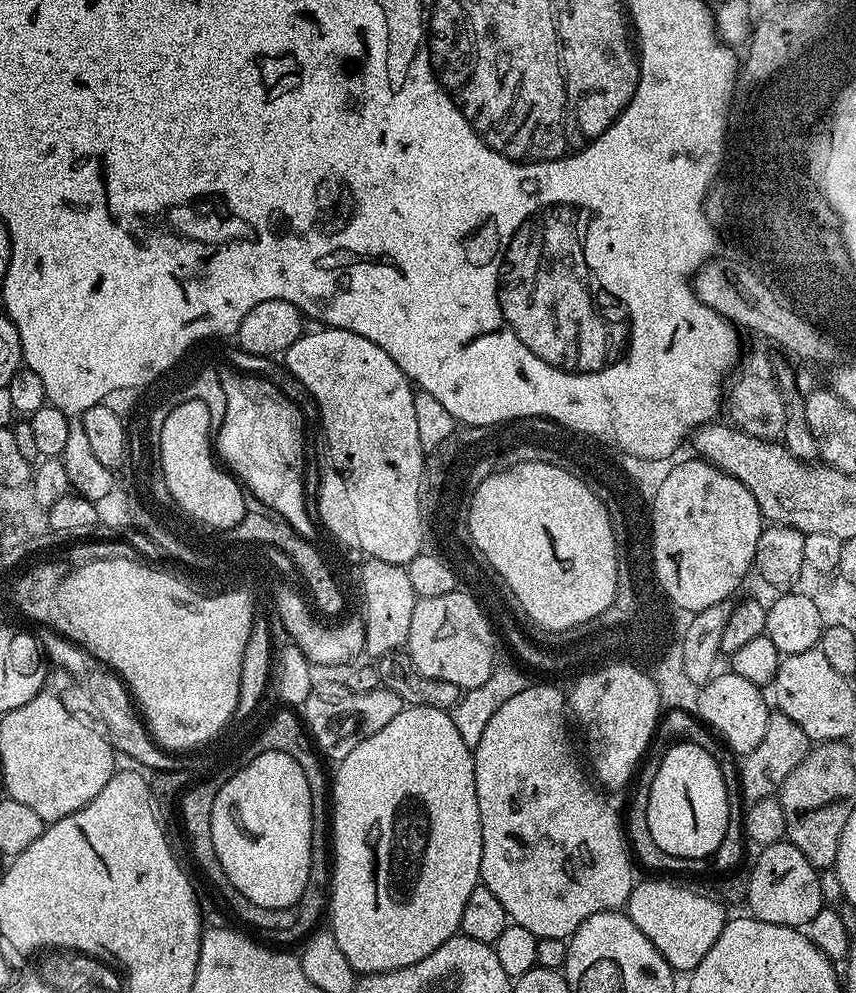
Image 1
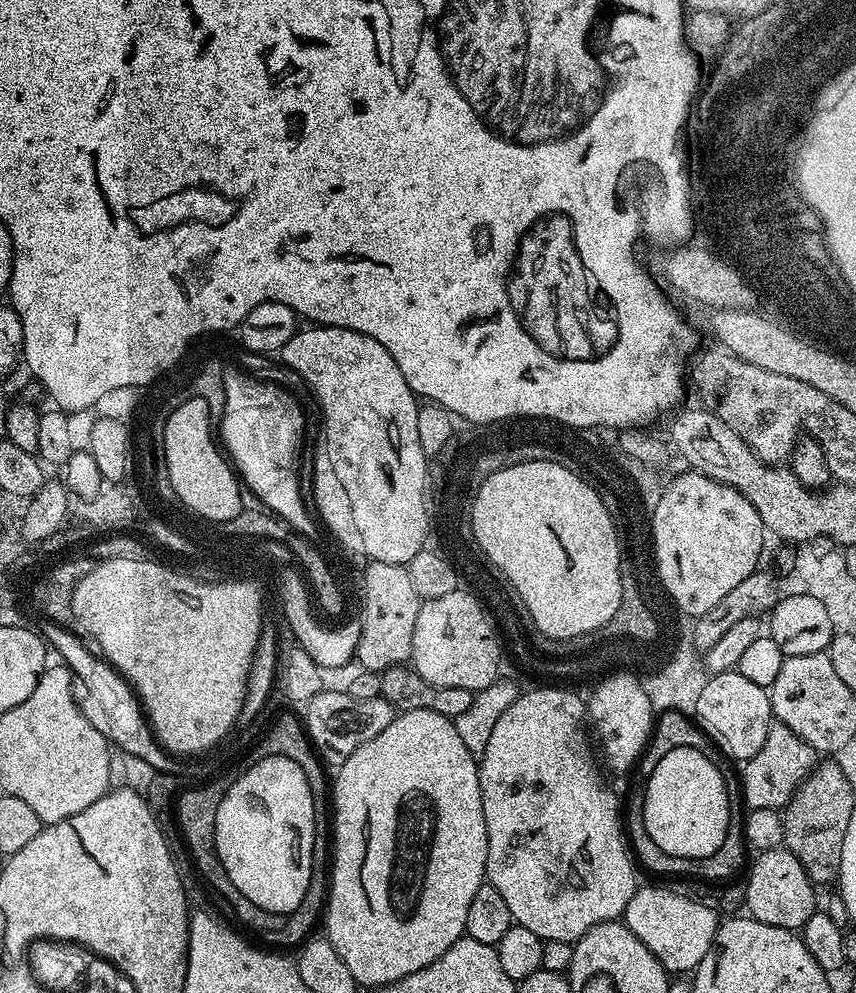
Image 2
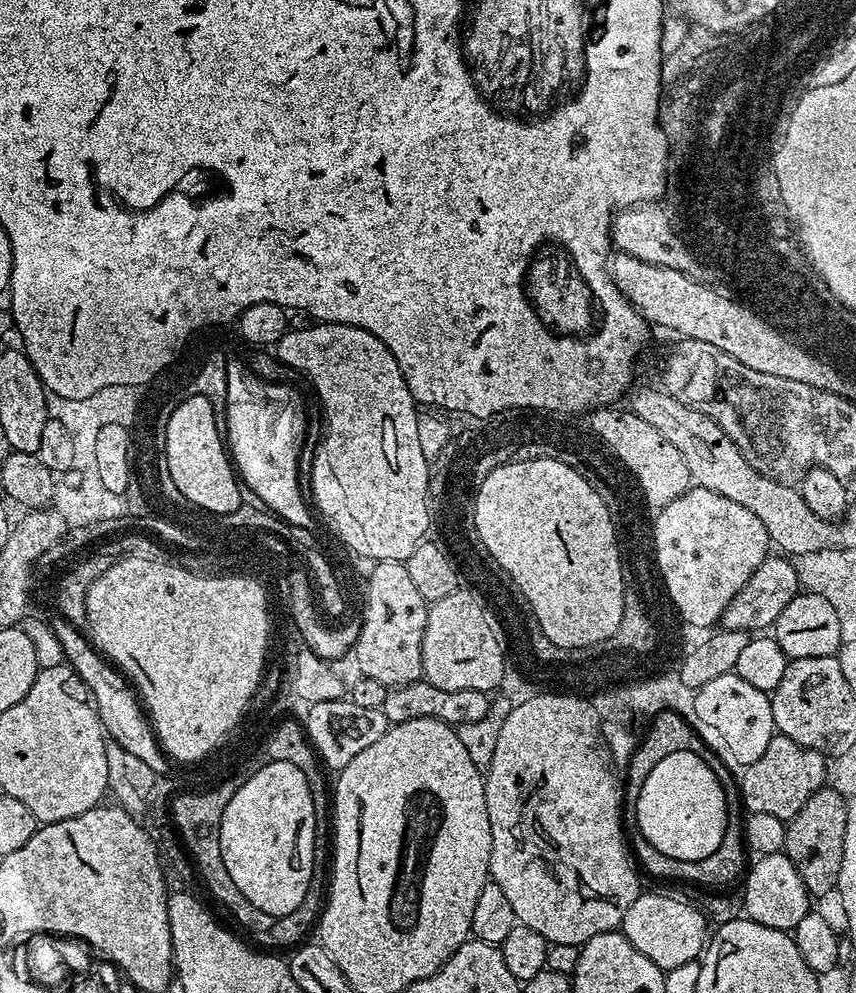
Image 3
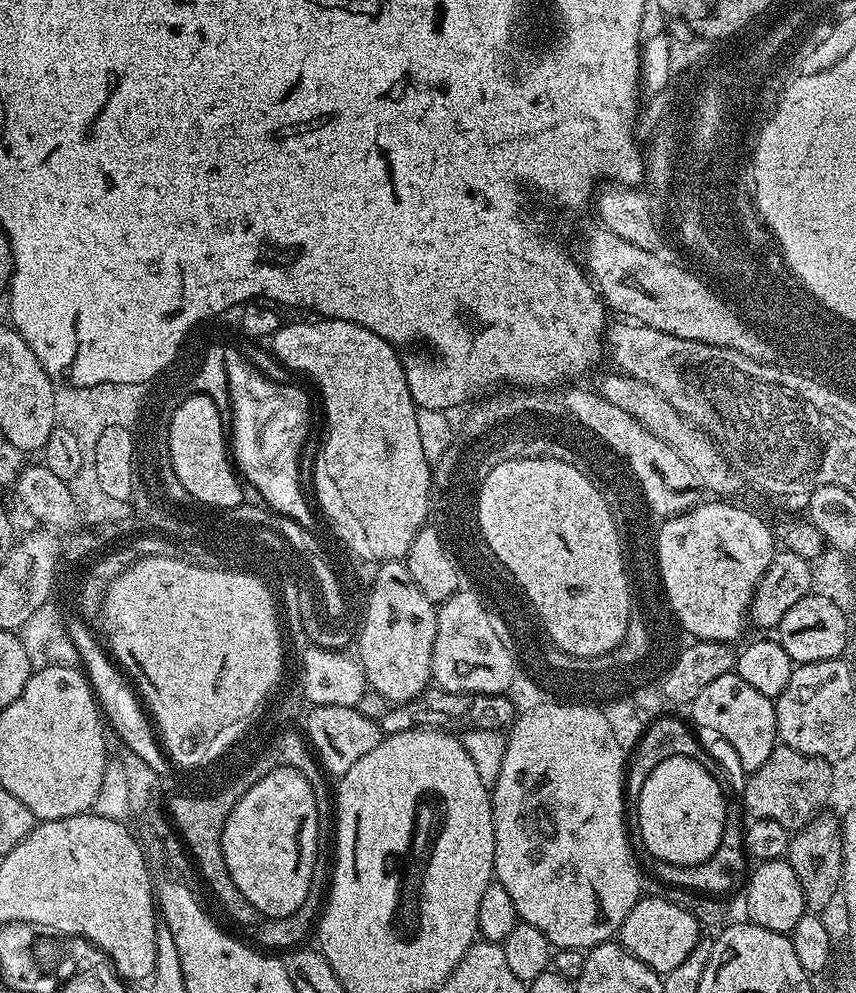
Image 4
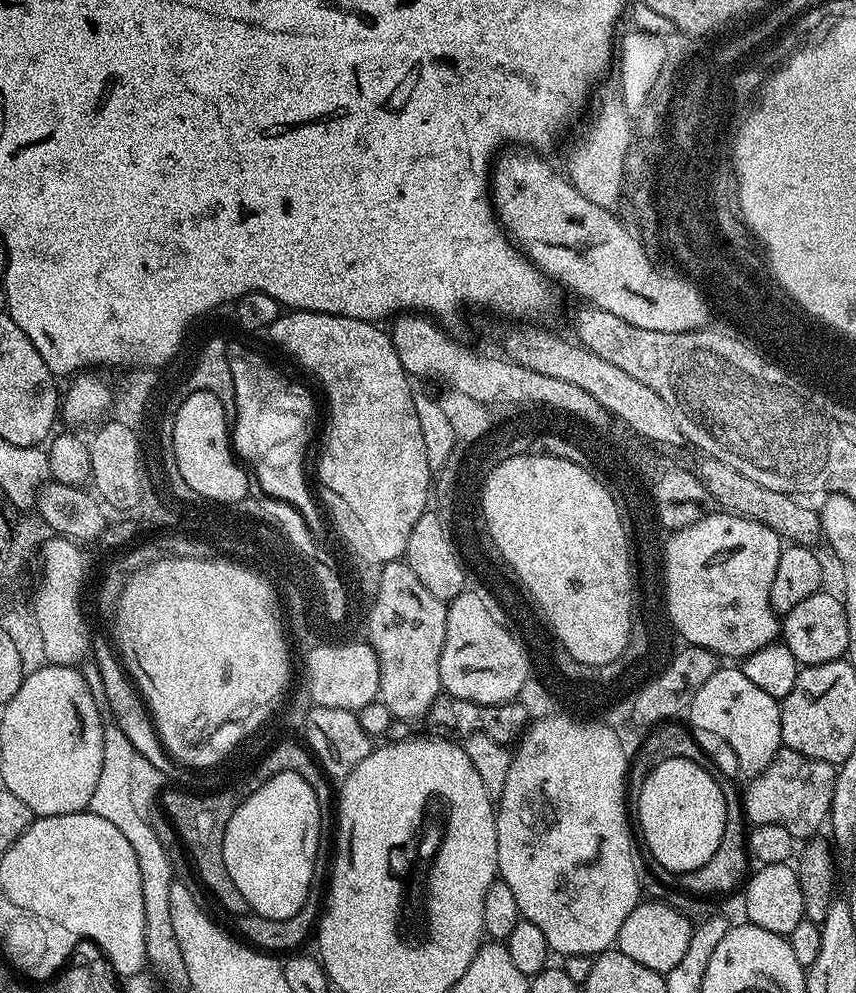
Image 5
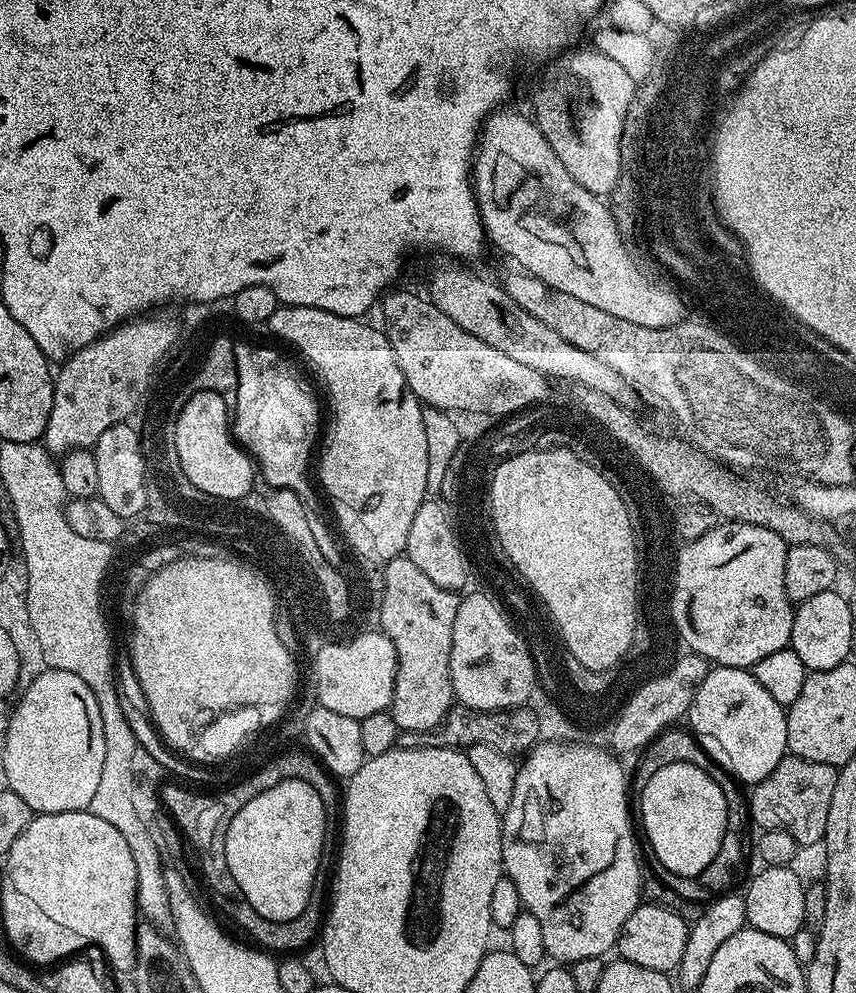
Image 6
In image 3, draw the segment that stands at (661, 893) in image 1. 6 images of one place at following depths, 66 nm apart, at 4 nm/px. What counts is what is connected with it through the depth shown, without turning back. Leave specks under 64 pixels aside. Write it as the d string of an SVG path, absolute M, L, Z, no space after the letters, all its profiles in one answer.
M656 890L645 891L630 910L626 910L619 931L623 932L630 946L638 950L638 954L646 954L646 958L665 973L674 970L674 966L700 960L710 939L710 924L699 907L696 909L688 903L687 899L663 897Z

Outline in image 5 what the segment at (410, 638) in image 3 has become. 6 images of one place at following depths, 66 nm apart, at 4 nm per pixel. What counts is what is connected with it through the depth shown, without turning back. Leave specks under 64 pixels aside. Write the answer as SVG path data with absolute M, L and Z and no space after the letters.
M389 560L383 565L380 601L373 613L372 637L380 659L380 694L378 699L397 720L423 721L432 704L442 695L440 659L446 642L445 601L434 598L406 562Z

